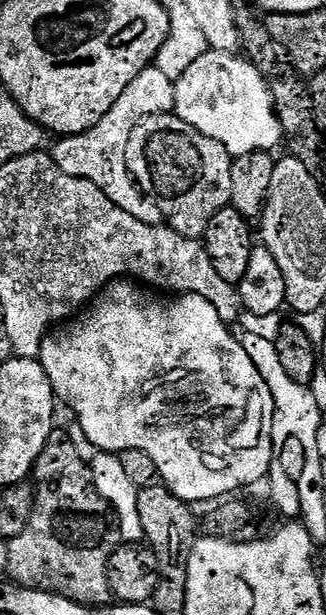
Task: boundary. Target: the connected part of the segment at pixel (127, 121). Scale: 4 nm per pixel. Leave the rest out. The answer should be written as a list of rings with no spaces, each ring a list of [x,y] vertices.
[[[150,66],[142,70],[135,78],[135,82],[131,82],[131,86],[127,86],[127,90],[119,94],[119,102],[115,102],[115,106],[107,110],[104,118],[95,126],[91,126],[91,130],[83,134],[60,137],[56,141],[57,145],[51,149],[51,155],[55,166],[59,166],[63,174],[71,174],[75,178],[83,178],[99,186],[99,190],[103,190],[103,194],[107,194],[107,198],[111,198],[111,202],[115,202],[119,210],[127,210],[131,218],[139,218],[139,222],[160,225],[162,223],[160,210],[137,187],[125,161],[127,142],[131,142],[131,130],[135,130],[135,126],[149,116],[163,116],[173,112],[174,77],[172,75],[169,77],[163,69],[157,67]]]

